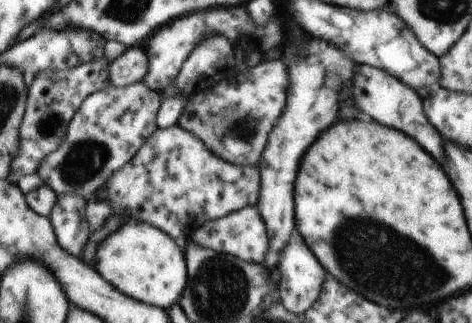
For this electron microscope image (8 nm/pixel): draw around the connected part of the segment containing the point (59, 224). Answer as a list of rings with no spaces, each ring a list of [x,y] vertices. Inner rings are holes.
[[[58,196],[57,206],[51,212],[51,224],[57,234],[57,242],[69,254],[81,258],[87,240],[89,240],[89,226],[85,222],[85,200],[77,196]]]

